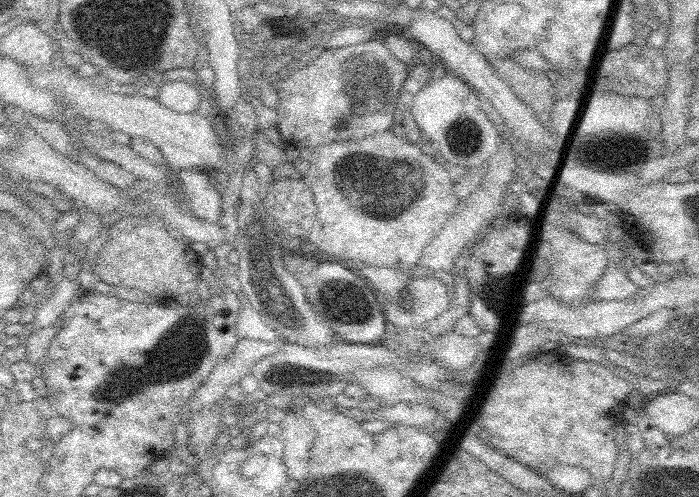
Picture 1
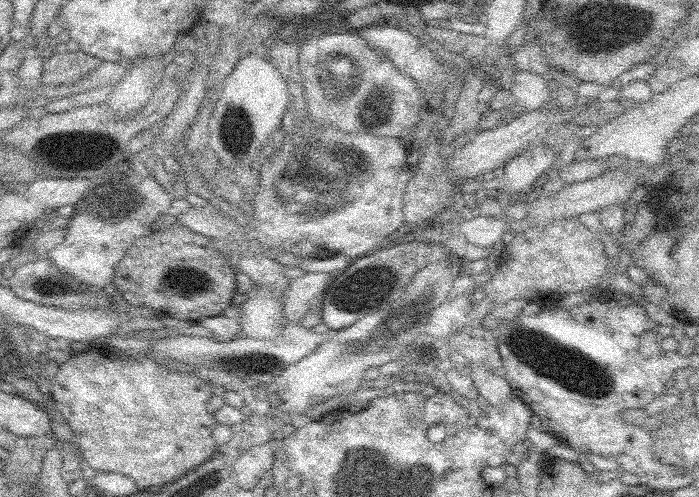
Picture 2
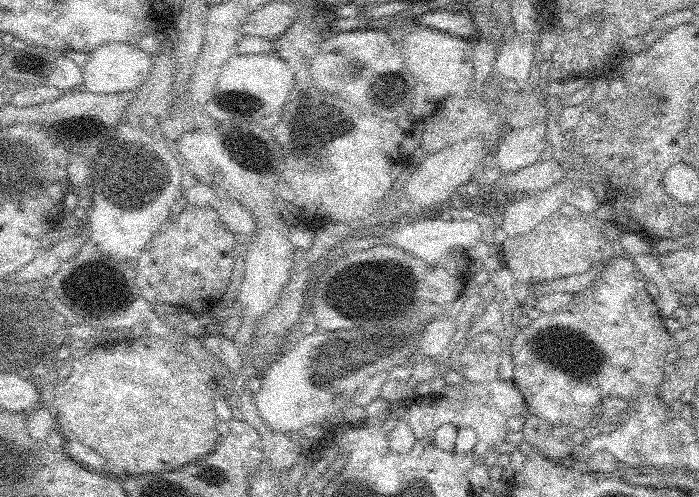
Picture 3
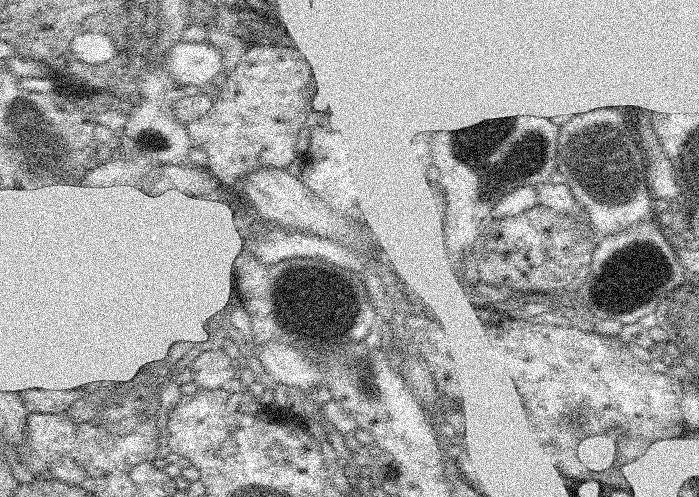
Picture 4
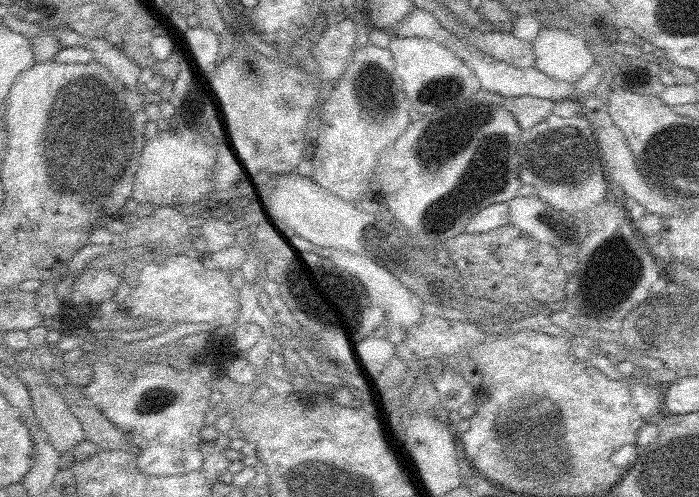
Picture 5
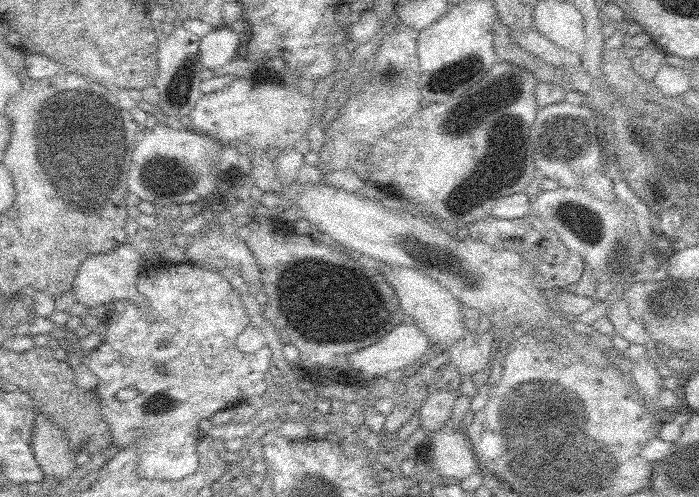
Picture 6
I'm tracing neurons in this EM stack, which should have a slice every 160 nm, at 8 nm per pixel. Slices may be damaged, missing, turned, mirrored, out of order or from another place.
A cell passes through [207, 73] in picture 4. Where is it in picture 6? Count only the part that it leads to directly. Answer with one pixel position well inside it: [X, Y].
[219, 48]

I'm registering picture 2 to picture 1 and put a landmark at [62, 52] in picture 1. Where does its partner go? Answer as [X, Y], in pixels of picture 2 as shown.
[665, 53]

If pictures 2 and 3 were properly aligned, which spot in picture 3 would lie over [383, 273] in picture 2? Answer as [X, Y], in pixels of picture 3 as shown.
[390, 273]

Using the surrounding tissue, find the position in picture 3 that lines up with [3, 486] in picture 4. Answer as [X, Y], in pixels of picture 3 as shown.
[666, 467]

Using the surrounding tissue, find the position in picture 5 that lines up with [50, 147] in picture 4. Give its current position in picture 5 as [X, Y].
[95, 142]

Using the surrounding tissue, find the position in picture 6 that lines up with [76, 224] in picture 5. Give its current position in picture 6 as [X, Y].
[76, 218]

